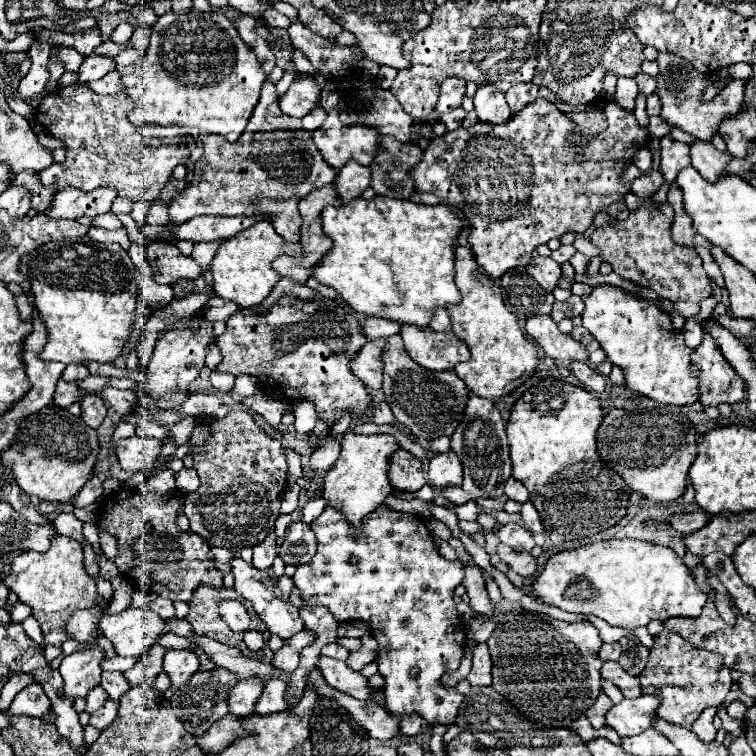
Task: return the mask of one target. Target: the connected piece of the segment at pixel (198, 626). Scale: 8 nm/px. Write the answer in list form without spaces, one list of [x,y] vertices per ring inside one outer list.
[[[198,587],[198,591],[194,593],[194,597],[192,597],[192,601],[190,601],[190,613],[186,615],[186,621],[192,625],[192,631],[194,633],[198,633],[198,635],[208,635],[208,637],[212,637],[214,641],[220,641],[220,643],[226,643],[226,645],[230,645],[230,647],[238,647],[246,657],[254,657],[254,659],[258,659],[258,661],[262,661],[262,663],[272,663],[272,651],[268,649],[268,645],[264,645],[262,649],[258,649],[258,651],[250,651],[246,645],[244,645],[244,641],[242,641],[242,633],[234,633],[234,631],[230,631],[230,627],[226,627],[226,623],[222,621],[222,617],[220,617],[220,613],[218,613],[218,609],[220,609],[220,601],[222,599],[236,599],[240,601],[240,603],[244,603],[246,609],[248,609],[248,615],[250,615],[250,623],[254,623],[254,629],[256,631],[260,631],[262,635],[264,635],[264,639],[268,641],[268,627],[264,627],[264,623],[258,619],[258,615],[256,615],[256,611],[252,609],[252,605],[242,599],[242,597],[238,597],[237,593],[234,593],[234,589],[212,589],[212,587]]]

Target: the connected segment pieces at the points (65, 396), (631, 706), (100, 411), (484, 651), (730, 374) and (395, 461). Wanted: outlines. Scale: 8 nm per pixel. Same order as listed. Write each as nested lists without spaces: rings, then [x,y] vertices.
[[[60,379],[60,383],[56,385],[52,401],[60,407],[70,407],[74,401],[80,401],[80,399],[82,399],[82,395],[78,393],[76,383],[66,383],[64,379]]]
[[[640,695],[636,699],[622,699],[620,705],[614,705],[608,713],[606,713],[606,725],[610,729],[614,729],[620,737],[632,737],[632,735],[640,735],[642,731],[646,731],[652,725],[652,717],[656,715],[660,701],[652,695]]]
[[[84,395],[82,403],[82,419],[86,421],[86,425],[90,427],[100,427],[100,423],[106,417],[106,407],[100,395]]]
[[[480,643],[474,651],[474,659],[472,659],[472,671],[466,677],[470,685],[490,685],[492,683],[492,661],[490,661],[490,653],[488,653],[488,645]]]
[[[704,331],[702,343],[692,353],[692,365],[698,367],[698,391],[702,405],[738,403],[744,399],[746,383],[736,375],[736,369],[726,363],[716,341]]]
[[[396,449],[392,453],[388,479],[396,491],[418,491],[428,483],[422,463],[406,449]]]

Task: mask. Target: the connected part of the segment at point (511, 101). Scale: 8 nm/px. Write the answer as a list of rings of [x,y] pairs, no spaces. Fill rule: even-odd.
[[[520,83],[514,89],[506,91],[506,101],[510,105],[510,109],[514,113],[518,113],[524,105],[532,103],[536,97],[544,97],[548,101],[556,101],[552,91],[548,91],[546,87],[536,87],[536,83]]]

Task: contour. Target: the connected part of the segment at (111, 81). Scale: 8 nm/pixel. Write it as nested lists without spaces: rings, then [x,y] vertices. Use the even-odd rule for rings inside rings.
[[[110,71],[108,75],[104,75],[104,79],[98,79],[98,81],[92,81],[90,87],[98,93],[118,93],[122,91],[122,83],[120,83],[120,73],[118,71]]]

